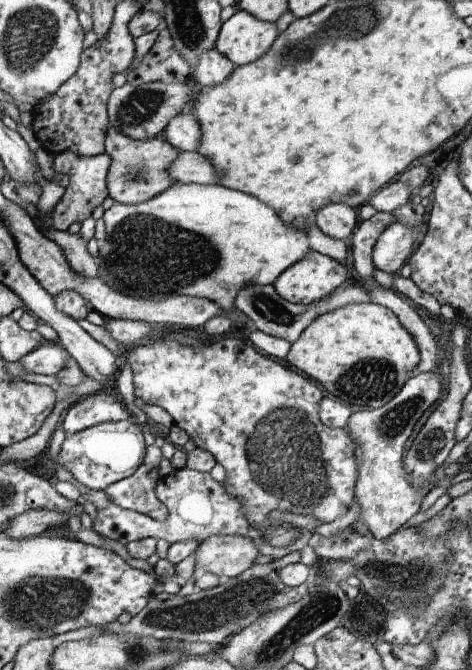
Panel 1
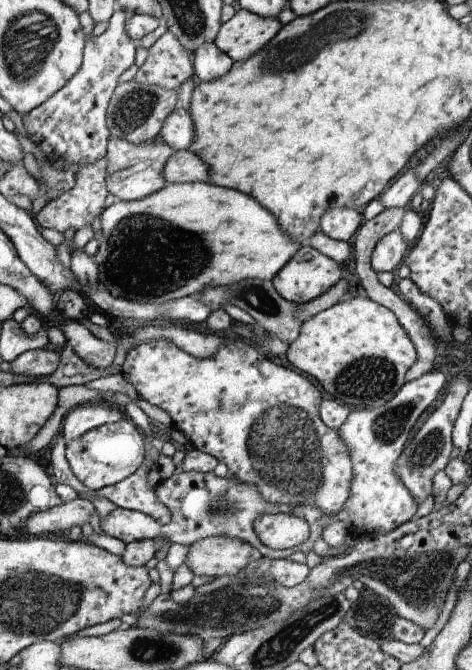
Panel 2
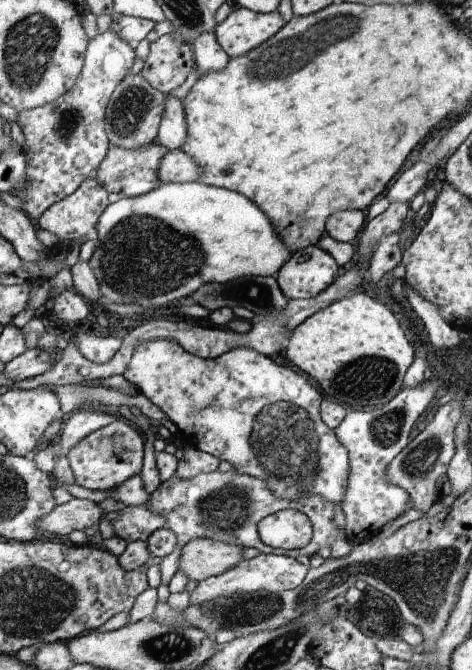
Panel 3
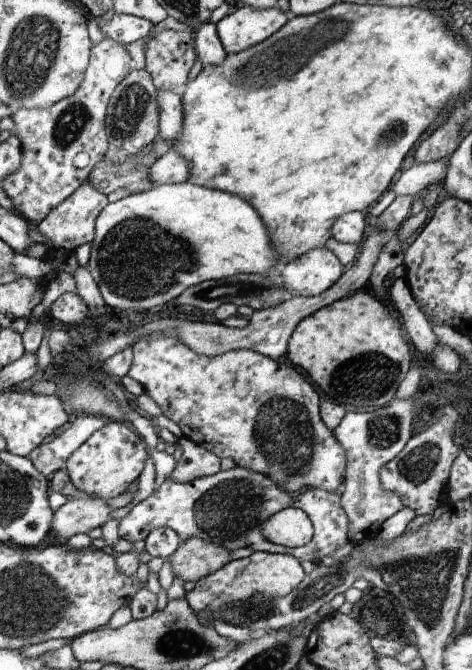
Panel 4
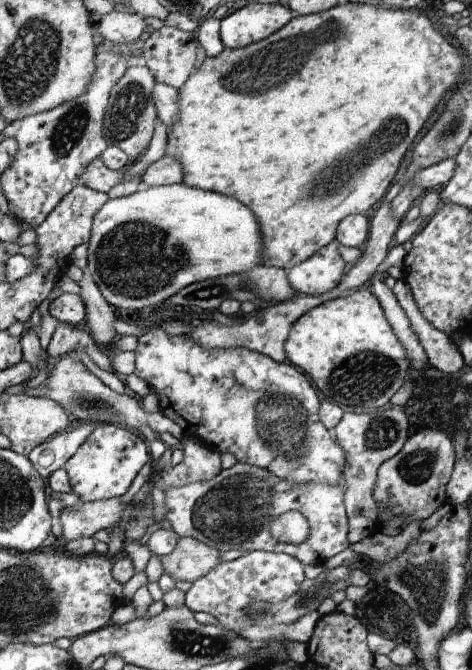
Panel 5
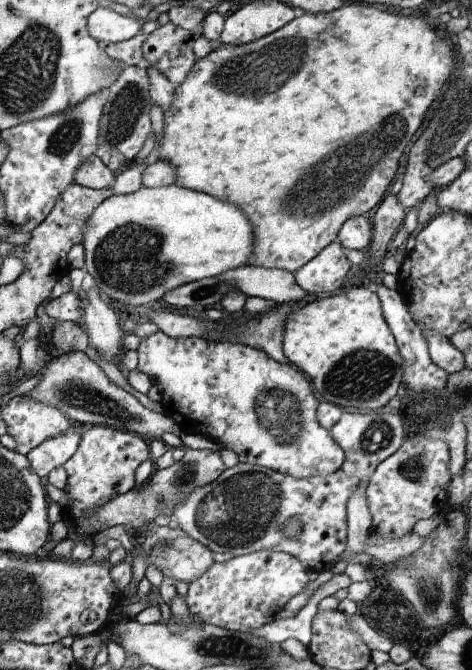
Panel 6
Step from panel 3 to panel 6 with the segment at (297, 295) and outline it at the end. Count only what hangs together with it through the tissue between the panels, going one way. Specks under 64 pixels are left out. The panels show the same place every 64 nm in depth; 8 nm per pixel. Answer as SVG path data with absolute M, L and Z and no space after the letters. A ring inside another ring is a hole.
M336 240L296 271L295 281L310 296L334 295L352 268L348 259L342 242Z

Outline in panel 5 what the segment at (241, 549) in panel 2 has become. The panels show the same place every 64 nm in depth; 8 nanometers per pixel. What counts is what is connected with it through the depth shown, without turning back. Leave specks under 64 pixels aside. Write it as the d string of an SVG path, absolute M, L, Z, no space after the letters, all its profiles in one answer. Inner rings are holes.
M179 537L174 550L159 557L164 572L175 580L194 583L222 562L215 548L192 537Z

